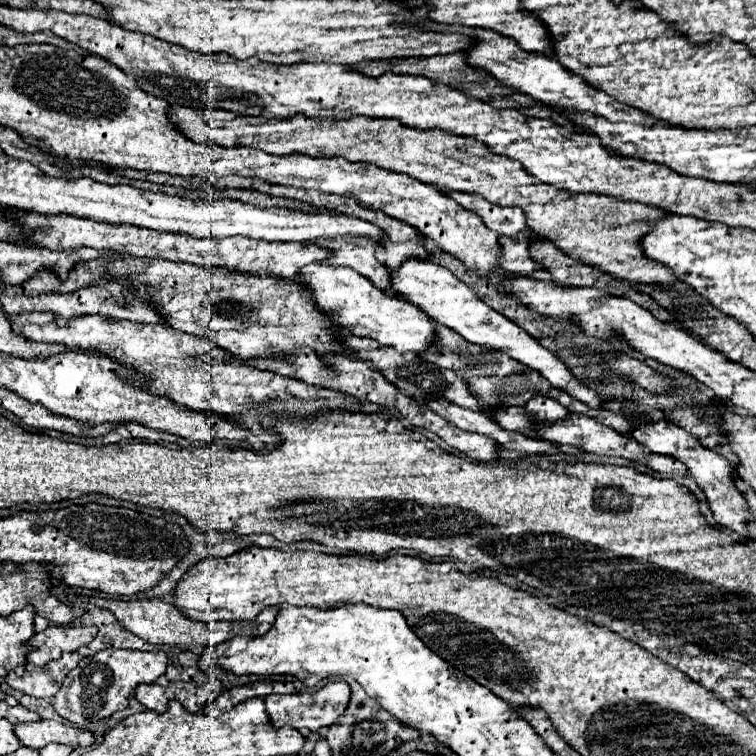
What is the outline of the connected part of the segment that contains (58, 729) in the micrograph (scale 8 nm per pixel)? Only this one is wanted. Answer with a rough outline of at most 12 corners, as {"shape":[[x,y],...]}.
{"shape":[[53,720],[23,722],[15,736],[39,750],[51,742],[87,748],[93,734]]}

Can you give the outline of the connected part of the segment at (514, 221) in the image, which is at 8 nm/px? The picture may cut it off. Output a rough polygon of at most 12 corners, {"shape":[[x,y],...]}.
{"shape":[[439,188],[483,224],[505,236],[527,228],[519,208],[503,208],[477,194]]}

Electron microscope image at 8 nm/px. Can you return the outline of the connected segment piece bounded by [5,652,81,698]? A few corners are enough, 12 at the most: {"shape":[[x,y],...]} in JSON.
{"shape":[[63,654],[45,668],[27,666],[7,674],[11,688],[51,698],[81,656]]}

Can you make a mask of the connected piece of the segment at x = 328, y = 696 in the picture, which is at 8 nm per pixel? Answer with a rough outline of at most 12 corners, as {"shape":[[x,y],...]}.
{"shape":[[349,684],[313,694],[265,698],[275,728],[333,724],[349,704]]}

